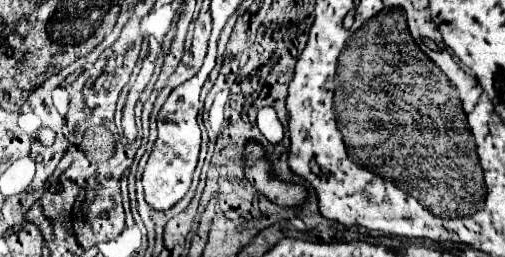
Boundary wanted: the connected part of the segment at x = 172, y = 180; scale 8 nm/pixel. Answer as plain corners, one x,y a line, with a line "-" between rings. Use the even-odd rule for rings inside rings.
195,76
175,88
167,102
163,104
159,118
157,118
157,140
149,154
149,160
143,170
143,190
147,204
157,212
167,212
173,208
189,190
191,176
197,166
199,158
199,144
201,144
201,130
197,124
199,112
199,92
205,80
195,80

